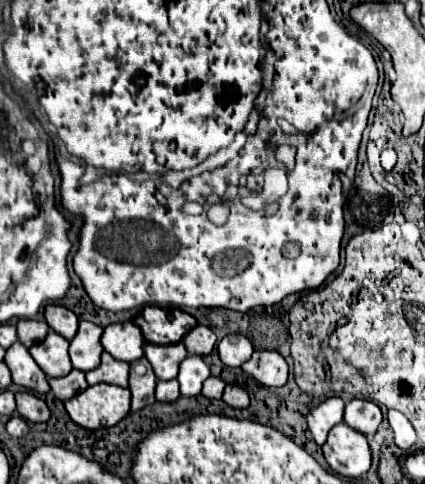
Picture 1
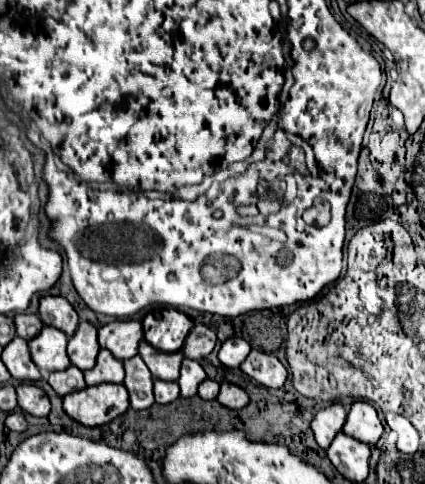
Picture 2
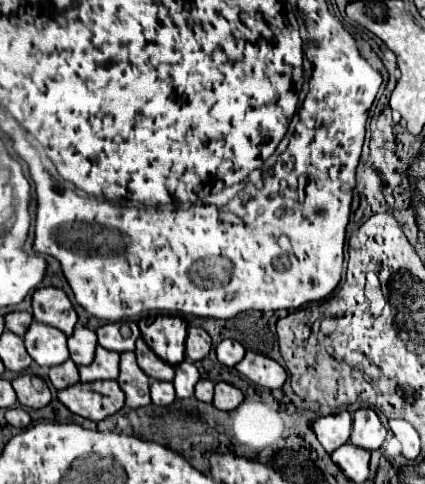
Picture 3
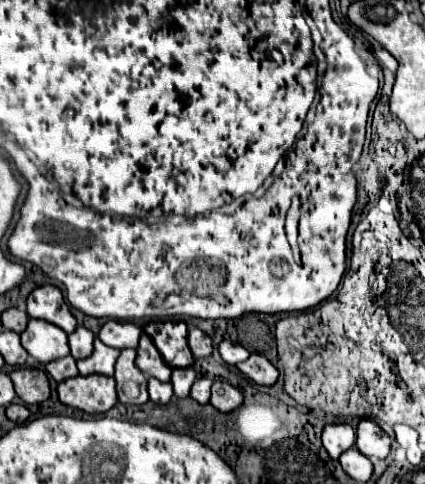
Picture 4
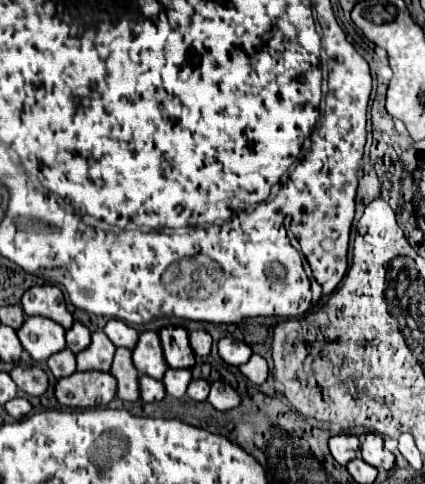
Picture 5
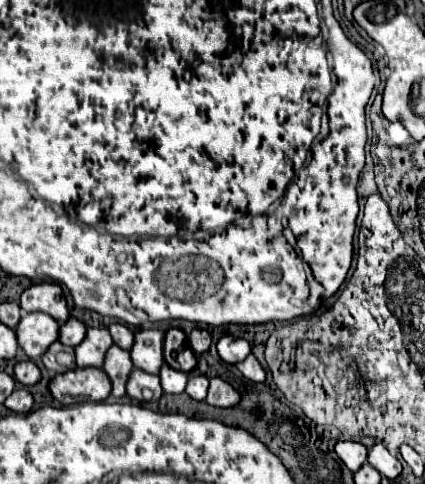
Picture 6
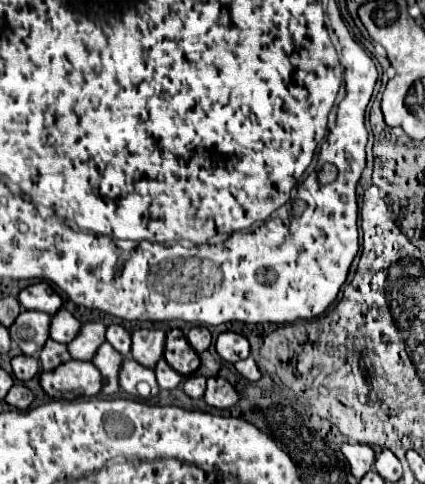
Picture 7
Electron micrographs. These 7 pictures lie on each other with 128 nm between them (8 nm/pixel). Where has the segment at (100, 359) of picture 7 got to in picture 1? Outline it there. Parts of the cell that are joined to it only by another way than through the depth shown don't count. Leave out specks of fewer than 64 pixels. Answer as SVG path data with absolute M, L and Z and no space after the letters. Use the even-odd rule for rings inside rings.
M140 358L130 364L130 392L132 392L132 412L154 404L154 386L156 376L146 358Z

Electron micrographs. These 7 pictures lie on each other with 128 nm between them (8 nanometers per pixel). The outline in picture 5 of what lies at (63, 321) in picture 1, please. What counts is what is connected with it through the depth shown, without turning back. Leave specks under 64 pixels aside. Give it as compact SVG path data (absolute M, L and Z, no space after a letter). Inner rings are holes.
M54 284L28 288L22 296L22 308L28 316L46 316L64 326L66 330L74 324L72 314L66 310L64 294Z

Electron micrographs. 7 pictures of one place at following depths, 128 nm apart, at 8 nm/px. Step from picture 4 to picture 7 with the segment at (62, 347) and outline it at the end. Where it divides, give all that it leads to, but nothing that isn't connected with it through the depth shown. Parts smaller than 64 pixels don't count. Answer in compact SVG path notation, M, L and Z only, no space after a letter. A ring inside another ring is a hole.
M24 310L10 326L10 336L24 354L36 356L48 340L48 326L50 314L38 310Z

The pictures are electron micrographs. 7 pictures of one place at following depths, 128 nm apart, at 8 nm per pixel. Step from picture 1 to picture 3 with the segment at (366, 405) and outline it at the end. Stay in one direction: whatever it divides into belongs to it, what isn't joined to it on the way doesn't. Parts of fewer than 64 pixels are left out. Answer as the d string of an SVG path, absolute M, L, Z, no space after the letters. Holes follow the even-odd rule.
M360 408L354 412L354 424L352 424L352 436L350 436L350 442L354 446L372 452L384 444L384 438L386 438L386 428L382 426L374 410Z

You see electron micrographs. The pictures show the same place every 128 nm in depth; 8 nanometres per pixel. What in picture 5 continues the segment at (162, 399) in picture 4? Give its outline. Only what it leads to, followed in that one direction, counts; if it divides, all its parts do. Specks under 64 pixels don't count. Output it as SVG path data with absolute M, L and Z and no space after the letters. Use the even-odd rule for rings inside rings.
M140 376L138 386L140 386L140 398L144 402L156 402L166 396L164 384L160 380L152 380L150 376Z

